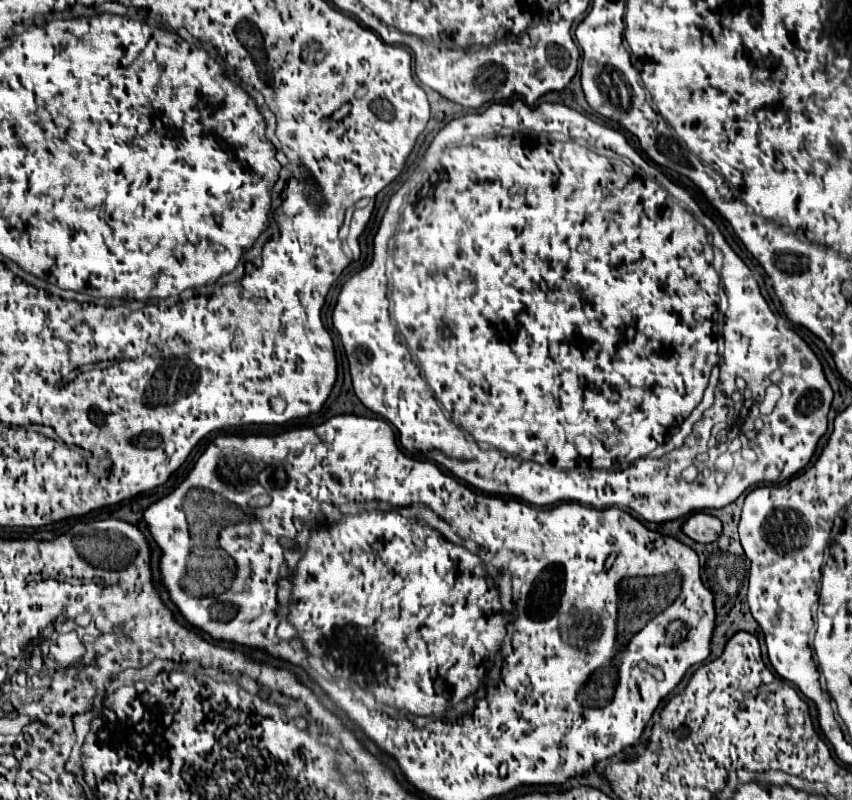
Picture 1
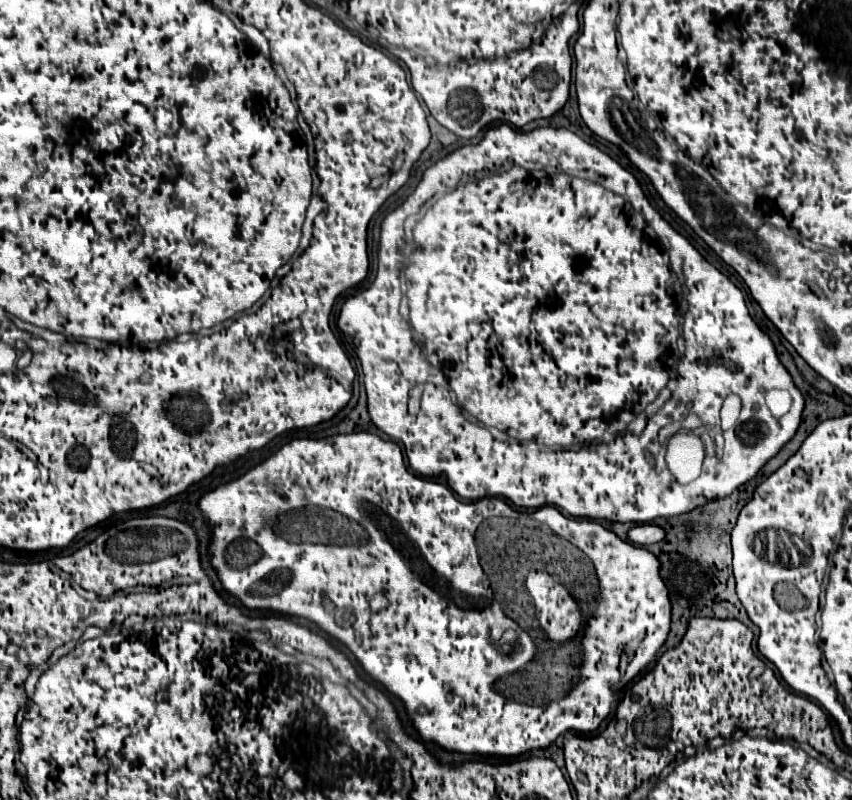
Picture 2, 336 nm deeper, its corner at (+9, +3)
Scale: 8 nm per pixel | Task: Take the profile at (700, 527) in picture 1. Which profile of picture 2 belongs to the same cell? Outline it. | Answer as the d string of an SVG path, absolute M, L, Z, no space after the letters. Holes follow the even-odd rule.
M642 524L628 532L628 540L638 546L648 546L654 542L662 542L666 538L666 530L656 524Z

